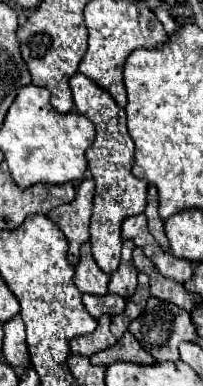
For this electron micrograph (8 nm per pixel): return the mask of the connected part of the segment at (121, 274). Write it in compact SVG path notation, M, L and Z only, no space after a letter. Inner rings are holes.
M124 241L122 245L122 261L120 261L120 267L110 275L110 285L108 285L108 291L110 293L116 293L124 299L130 299L136 291L136 267L132 263L132 249L134 249L134 243L132 241Z

